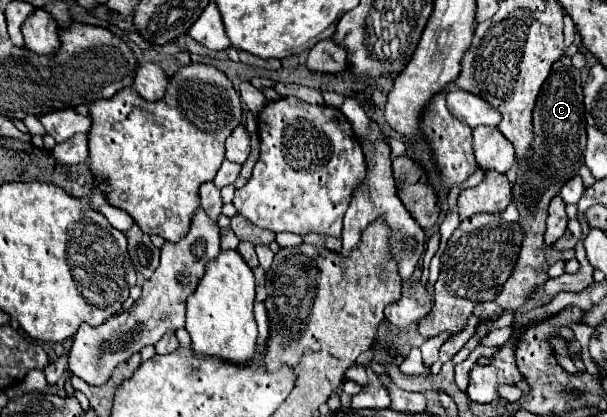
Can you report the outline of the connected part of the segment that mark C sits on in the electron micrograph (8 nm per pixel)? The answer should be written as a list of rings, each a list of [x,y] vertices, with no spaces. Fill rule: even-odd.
[[[568,57],[558,59],[552,65],[552,71],[548,75],[548,81],[542,85],[540,95],[532,113],[534,121],[534,141],[532,141],[532,157],[518,159],[510,179],[512,179],[512,197],[514,205],[520,213],[518,225],[524,231],[522,249],[518,253],[518,261],[514,267],[514,273],[508,277],[508,281],[502,287],[502,293],[488,303],[478,303],[474,307],[474,315],[478,319],[484,319],[498,311],[514,309],[518,311],[528,297],[528,291],[534,287],[542,287],[548,281],[548,267],[556,261],[568,261],[575,258],[575,250],[556,251],[552,247],[544,245],[544,229],[546,229],[546,217],[548,217],[548,205],[552,197],[556,197],[562,189],[562,185],[578,175],[580,165],[584,165],[584,149],[586,149],[586,121],[584,121],[584,103],[582,103],[582,81],[580,77],[572,77],[570,73],[576,69],[570,65]]]

